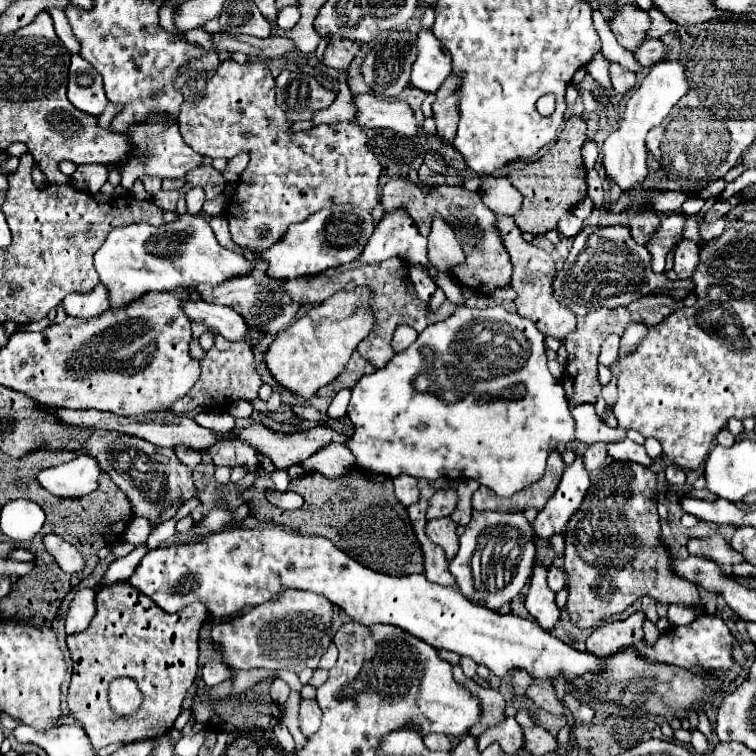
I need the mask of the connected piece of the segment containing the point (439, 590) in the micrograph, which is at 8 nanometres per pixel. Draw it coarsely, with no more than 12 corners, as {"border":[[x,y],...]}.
{"border":[[225,528],[149,550],[131,578],[173,614],[217,618],[285,588],[485,664],[601,670],[535,622],[329,540]]}

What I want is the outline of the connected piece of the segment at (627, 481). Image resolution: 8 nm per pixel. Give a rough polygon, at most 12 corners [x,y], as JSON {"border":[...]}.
{"border":[[613,460],[565,532],[577,628],[649,594],[705,614],[671,570],[657,472]]}

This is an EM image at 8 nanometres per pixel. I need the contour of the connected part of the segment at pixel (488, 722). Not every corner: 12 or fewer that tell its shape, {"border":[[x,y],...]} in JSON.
{"border":[[459,664],[453,666],[455,680],[481,700],[483,718],[479,738],[489,728],[505,720],[505,698],[499,690],[483,688],[463,676]]}

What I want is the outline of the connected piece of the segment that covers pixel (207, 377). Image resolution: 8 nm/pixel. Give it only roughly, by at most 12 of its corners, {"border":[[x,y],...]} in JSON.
{"border":[[215,334],[201,376],[171,412],[257,400],[253,350]]}

